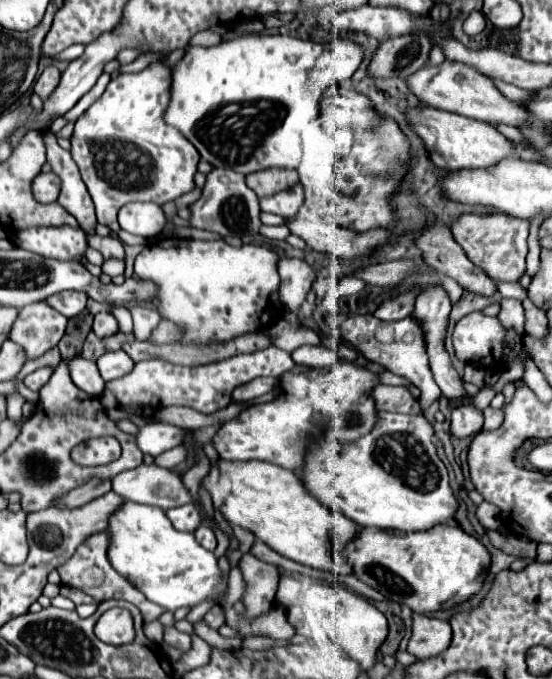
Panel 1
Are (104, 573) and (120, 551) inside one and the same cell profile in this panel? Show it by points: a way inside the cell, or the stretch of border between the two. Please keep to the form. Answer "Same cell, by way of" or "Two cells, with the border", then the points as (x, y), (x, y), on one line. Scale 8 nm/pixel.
Two cells, with the border (106, 532), (109, 536), (109, 548), (106, 554), (109, 563), (111, 563), (113, 569), (119, 572), (119, 575), (125, 577), (149, 601), (152, 601)

